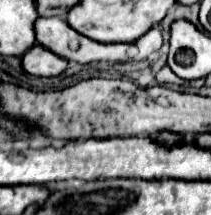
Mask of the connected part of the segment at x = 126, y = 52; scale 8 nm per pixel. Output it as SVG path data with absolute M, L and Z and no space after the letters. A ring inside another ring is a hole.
M39 17L35 21L35 39L39 45L43 45L45 49L57 53L59 57L67 59L67 61L77 61L77 63L93 63L93 61L141 61L147 59L147 55L151 55L153 51L157 51L163 45L163 37L159 29L151 29L149 33L145 33L141 39L137 39L135 43L113 43L113 45L105 45L105 43L97 43L91 41L87 37L83 37L81 33L69 29L67 21L59 19L59 17Z

